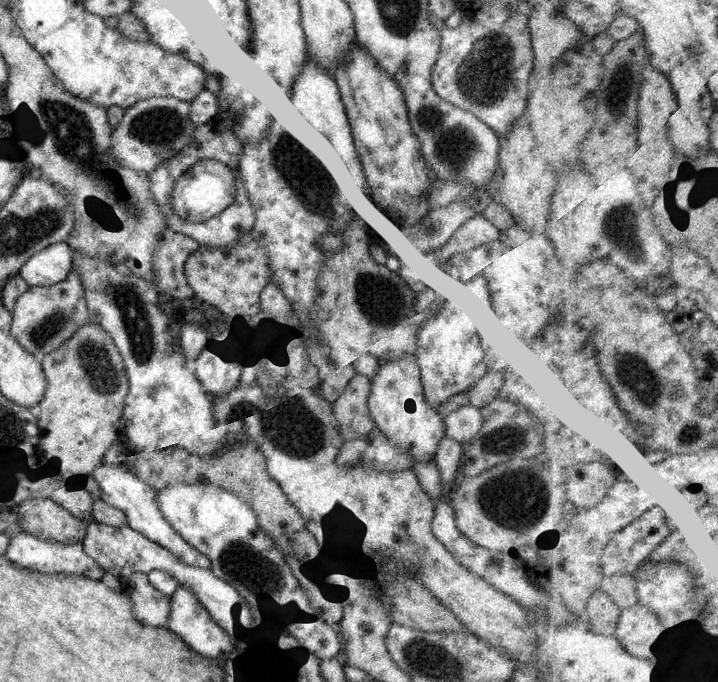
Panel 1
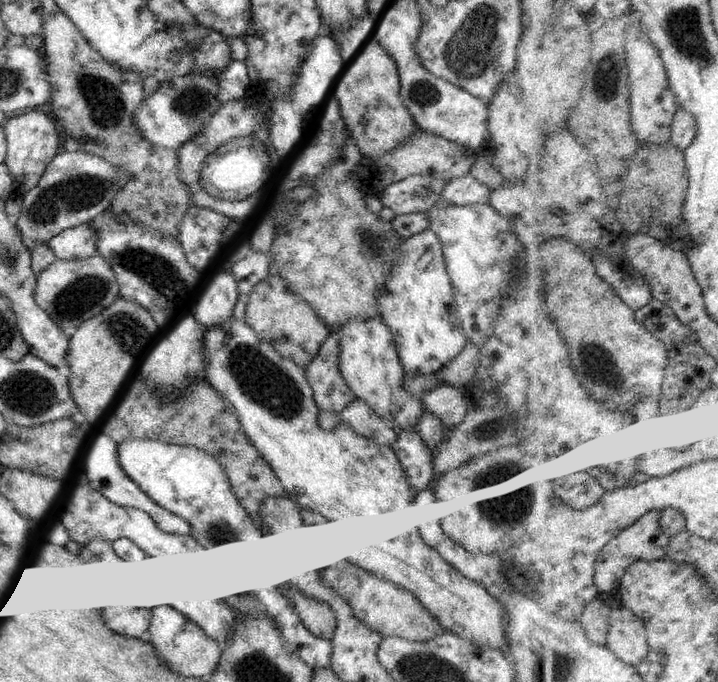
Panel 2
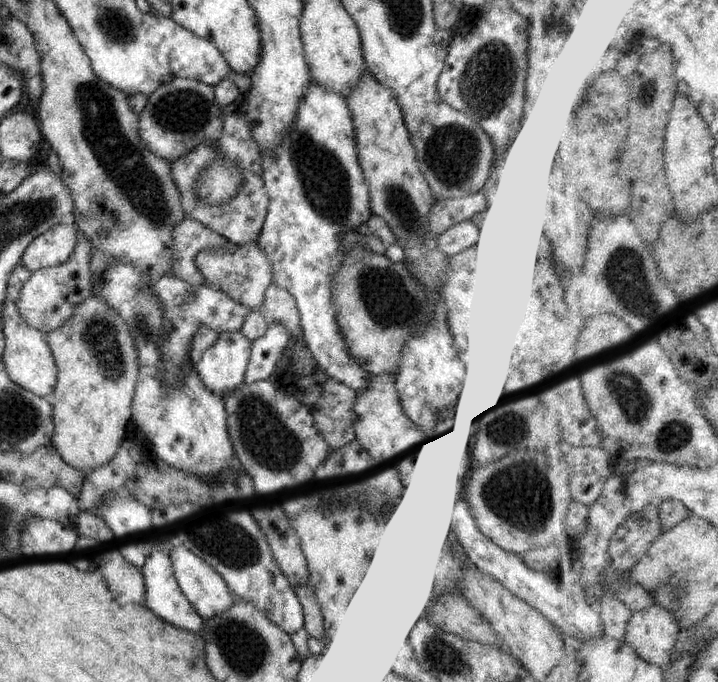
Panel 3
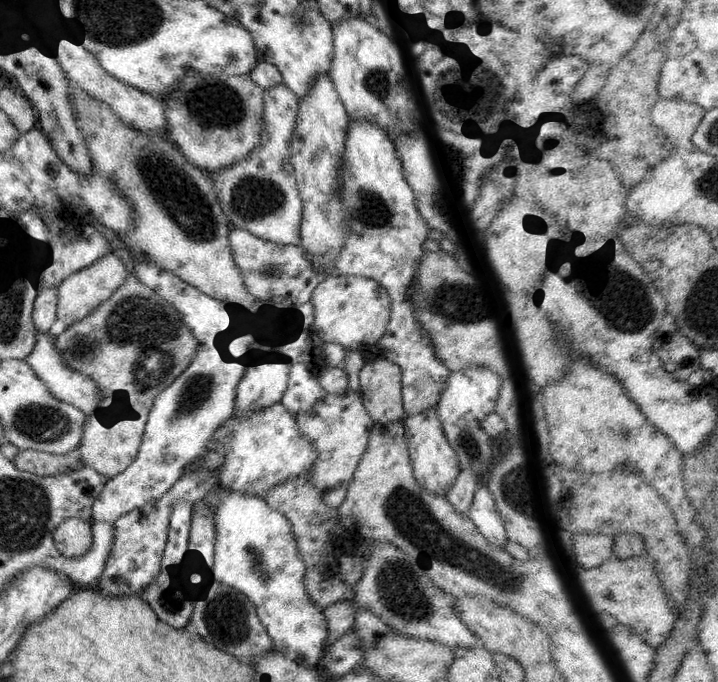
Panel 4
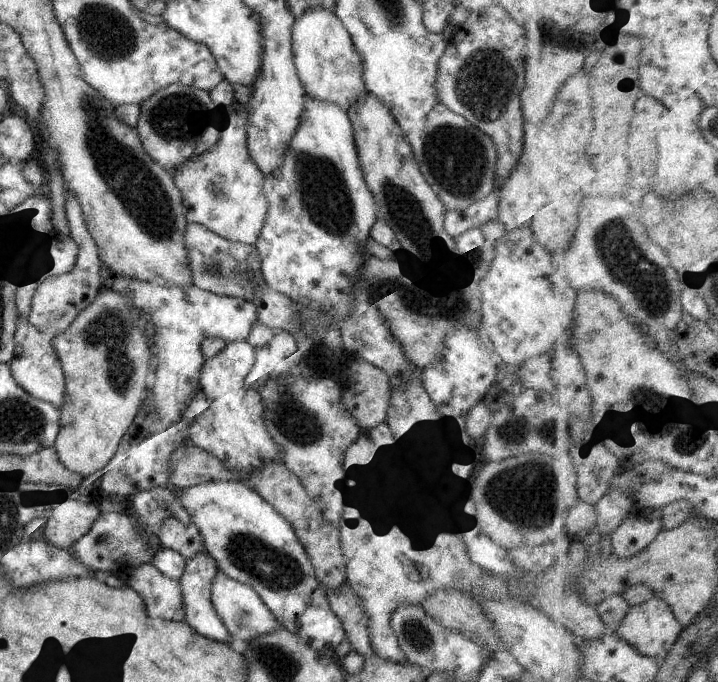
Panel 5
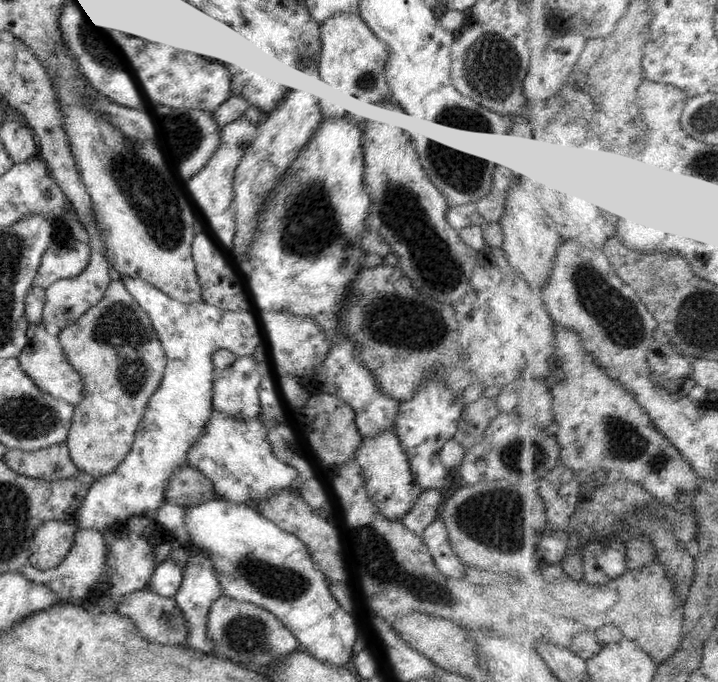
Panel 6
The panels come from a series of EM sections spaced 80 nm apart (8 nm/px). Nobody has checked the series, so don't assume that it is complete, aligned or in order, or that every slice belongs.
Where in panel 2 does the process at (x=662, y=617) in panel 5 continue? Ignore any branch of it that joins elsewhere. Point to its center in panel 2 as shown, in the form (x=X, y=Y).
(x=628, y=638)

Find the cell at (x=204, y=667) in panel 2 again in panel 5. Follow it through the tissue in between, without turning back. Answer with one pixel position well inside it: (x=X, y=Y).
(x=195, y=584)

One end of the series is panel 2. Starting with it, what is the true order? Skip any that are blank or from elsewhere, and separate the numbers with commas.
2, 1, 3, 5, 6, 4

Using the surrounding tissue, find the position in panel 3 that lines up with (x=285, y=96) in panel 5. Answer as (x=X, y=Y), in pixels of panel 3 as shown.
(x=293, y=93)

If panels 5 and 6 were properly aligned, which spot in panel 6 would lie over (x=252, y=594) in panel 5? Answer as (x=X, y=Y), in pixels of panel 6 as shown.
(x=257, y=609)

